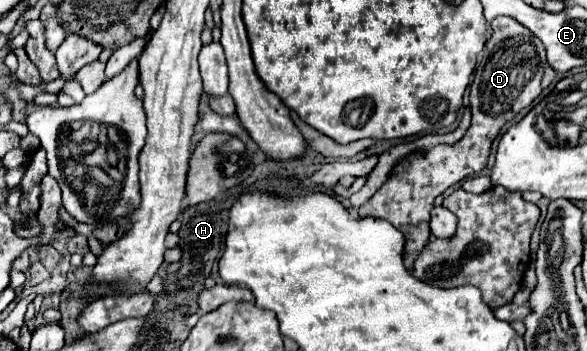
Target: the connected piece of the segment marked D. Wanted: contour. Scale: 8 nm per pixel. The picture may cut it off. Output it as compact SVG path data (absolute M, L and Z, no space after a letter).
M496 17L490 23L490 39L484 45L474 71L470 87L472 125L466 135L456 145L438 145L430 151L416 151L398 161L388 181L360 207L360 217L386 219L404 233L404 265L408 271L412 271L416 257L430 239L430 211L434 207L434 199L448 187L460 183L468 175L480 173L486 167L492 141L502 125L512 121L540 95L544 61L546 49L538 37L512 17Z

